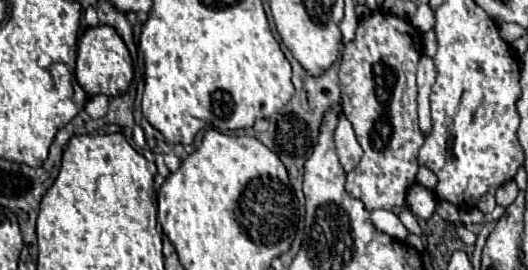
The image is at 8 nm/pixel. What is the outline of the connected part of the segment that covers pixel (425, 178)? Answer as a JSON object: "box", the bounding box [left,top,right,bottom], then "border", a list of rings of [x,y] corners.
{"box":[416,166,438,190],"border":[[[419,166],[416,181],[422,184],[422,186],[426,186],[428,190],[434,190],[436,184],[438,184],[438,178],[436,178],[434,172],[432,172],[430,168],[426,168],[426,166]]]}

